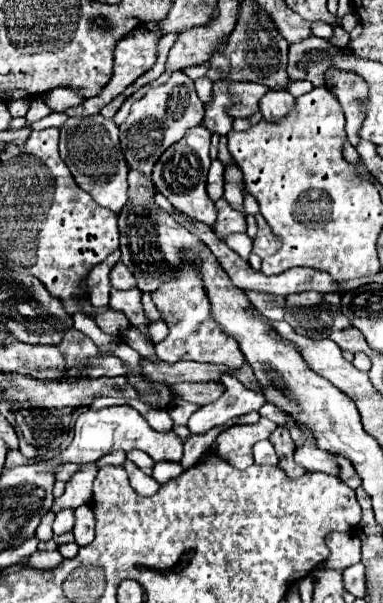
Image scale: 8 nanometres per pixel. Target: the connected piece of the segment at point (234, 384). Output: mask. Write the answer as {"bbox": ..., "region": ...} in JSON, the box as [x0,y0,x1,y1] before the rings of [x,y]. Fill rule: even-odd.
{"bbox":[187,373,265,433],"region":[[[225,373],[225,375],[221,375],[219,381],[227,387],[225,395],[211,405],[199,407],[191,415],[191,419],[187,423],[191,433],[207,433],[209,429],[223,425],[237,415],[257,411],[261,405],[265,405],[265,397],[261,393],[249,391],[237,377]]]}

